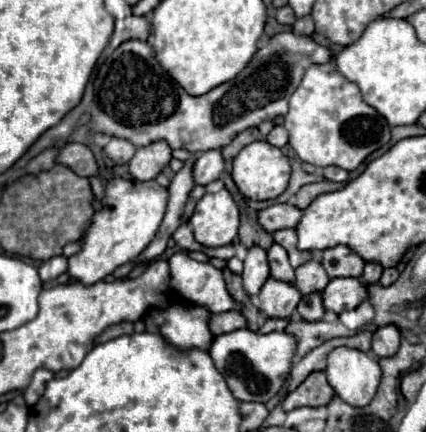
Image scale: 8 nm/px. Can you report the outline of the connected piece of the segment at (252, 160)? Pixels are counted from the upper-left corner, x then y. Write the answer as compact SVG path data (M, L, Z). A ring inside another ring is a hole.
M254 141L254 143L246 145L236 155L234 165L232 165L232 179L234 179L236 187L240 189L240 193L246 199L254 199L254 201L274 199L288 185L288 179L290 179L290 161L288 161L288 157L278 147L272 147L268 141Z

